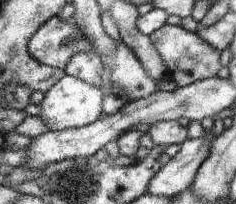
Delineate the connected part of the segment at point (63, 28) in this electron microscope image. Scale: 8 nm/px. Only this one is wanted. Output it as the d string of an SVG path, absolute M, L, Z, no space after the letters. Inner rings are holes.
M59 17L45 22L27 46L30 55L39 63L60 70L64 70L76 54L95 51L92 43L73 21L64 22Z

